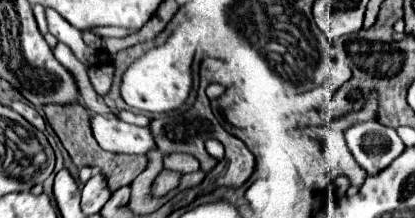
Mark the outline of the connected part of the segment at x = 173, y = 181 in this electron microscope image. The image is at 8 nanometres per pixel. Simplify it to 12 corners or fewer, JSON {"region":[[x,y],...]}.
{"region":[[161,170],[151,196],[161,198],[179,186],[181,172]]}

